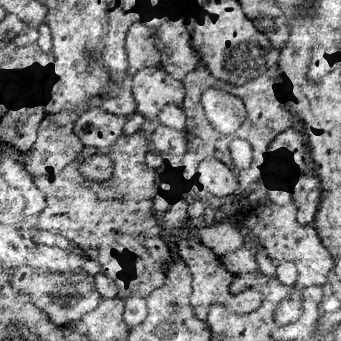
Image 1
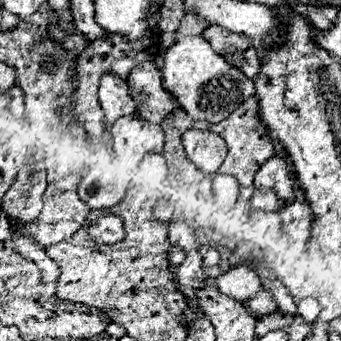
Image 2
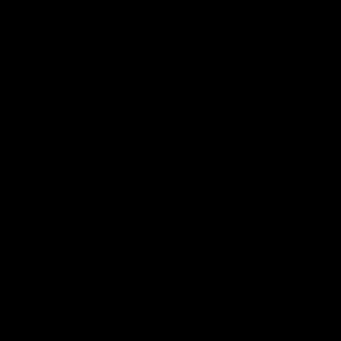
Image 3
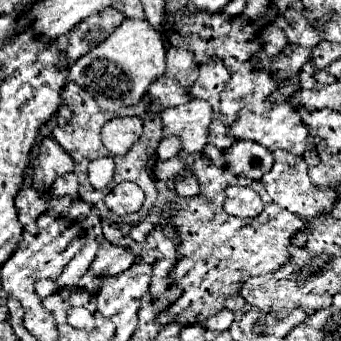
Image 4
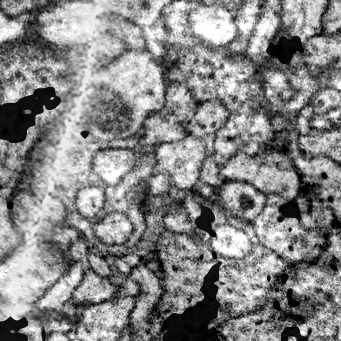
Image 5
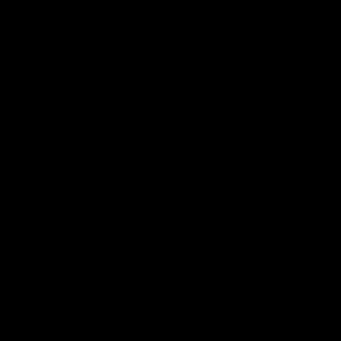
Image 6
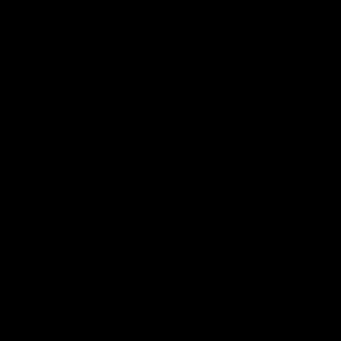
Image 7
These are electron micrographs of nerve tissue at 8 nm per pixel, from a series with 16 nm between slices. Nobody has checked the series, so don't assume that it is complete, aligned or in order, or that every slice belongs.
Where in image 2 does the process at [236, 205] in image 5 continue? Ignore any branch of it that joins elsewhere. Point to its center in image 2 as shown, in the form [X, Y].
[102, 188]

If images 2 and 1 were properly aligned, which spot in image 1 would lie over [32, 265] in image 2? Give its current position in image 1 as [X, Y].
[19, 194]

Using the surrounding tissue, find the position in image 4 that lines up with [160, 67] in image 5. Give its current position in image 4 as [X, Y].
[159, 34]

